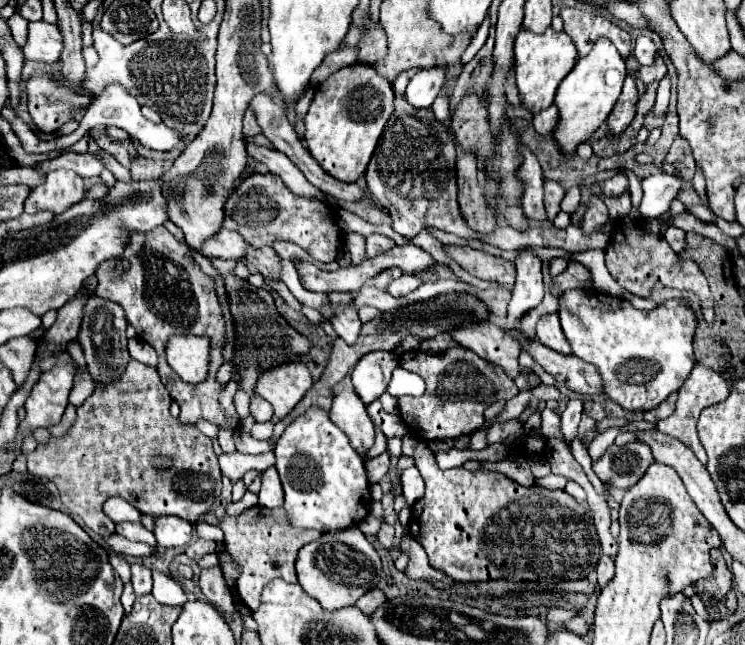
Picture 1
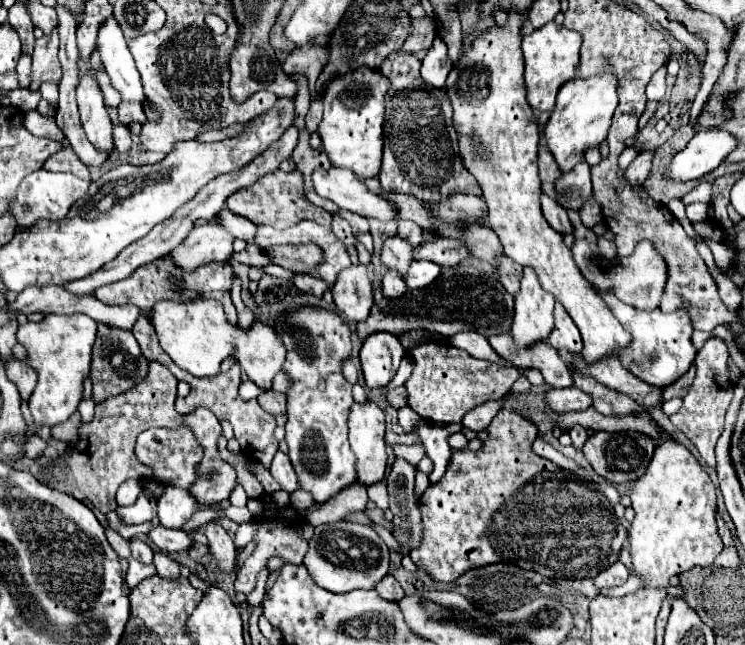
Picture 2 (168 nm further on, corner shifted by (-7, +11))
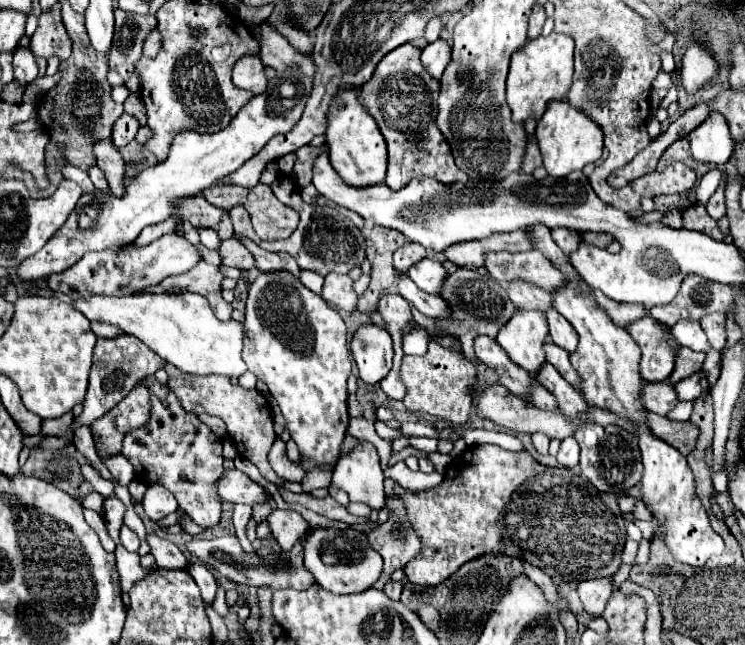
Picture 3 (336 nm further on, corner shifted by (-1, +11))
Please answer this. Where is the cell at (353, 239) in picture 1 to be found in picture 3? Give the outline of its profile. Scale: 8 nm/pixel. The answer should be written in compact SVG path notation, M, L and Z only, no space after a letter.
M329 273L325 277L323 285L323 299L343 311L355 311L357 309L357 293L353 291L353 281L349 275L339 275L339 273Z

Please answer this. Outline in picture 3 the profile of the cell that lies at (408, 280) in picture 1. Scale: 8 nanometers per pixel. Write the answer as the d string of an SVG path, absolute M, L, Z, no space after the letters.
M427 257L427 259L423 259L411 267L409 277L425 293L439 295L439 285L443 285L443 277L447 277L447 271L437 259Z

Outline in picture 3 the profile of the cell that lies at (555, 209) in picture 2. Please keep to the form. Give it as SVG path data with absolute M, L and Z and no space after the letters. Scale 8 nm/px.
M563 227L551 229L551 235L553 235L555 243L559 245L559 249L563 249L565 255L571 255L573 251L577 251L577 247L581 243L581 235L579 233L569 231L569 229L563 229Z

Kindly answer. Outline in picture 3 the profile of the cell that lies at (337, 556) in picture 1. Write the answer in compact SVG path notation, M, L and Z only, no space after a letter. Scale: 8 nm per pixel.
M315 529L305 545L305 567L315 575L317 585L329 593L349 595L373 587L381 575L383 559L369 547L367 535L357 529Z

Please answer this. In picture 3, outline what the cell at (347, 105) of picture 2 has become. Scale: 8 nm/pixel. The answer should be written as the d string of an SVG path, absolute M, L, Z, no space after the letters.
M349 87L339 91L331 103L329 125L327 125L327 147L333 169L351 187L371 187L385 181L387 173L387 147L375 119L357 101L357 89Z

